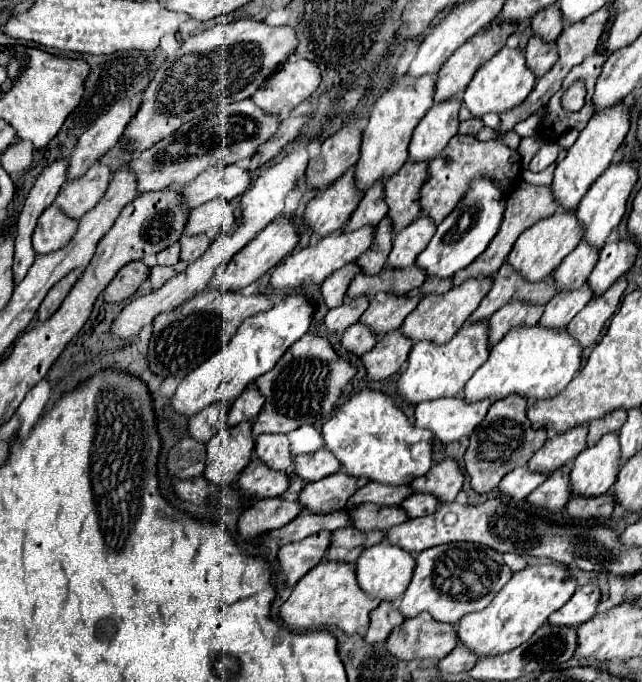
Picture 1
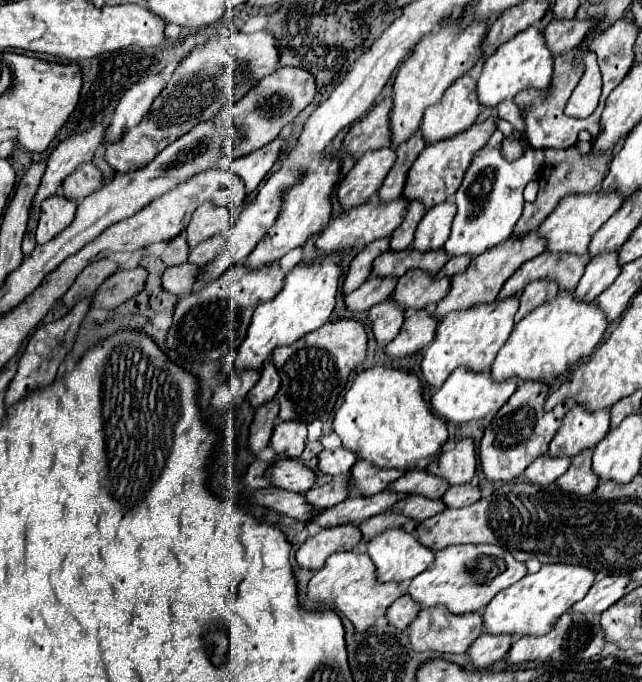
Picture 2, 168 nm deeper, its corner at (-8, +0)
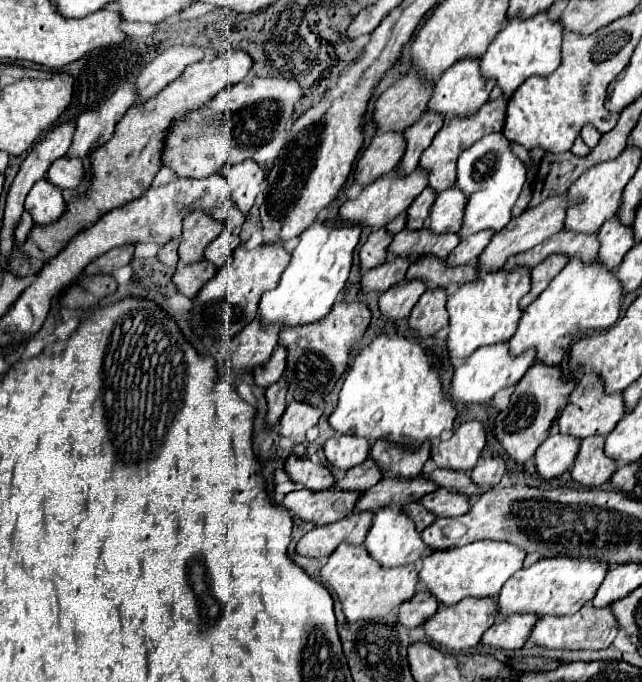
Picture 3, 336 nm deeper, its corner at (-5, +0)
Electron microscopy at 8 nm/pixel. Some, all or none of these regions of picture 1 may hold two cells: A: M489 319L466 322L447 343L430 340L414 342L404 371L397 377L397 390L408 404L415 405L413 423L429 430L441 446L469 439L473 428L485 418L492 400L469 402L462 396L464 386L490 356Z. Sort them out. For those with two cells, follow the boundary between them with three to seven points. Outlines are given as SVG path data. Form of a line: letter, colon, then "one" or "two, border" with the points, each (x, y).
A: two, border (461, 395), (437, 397), (421, 401), (415, 405)

